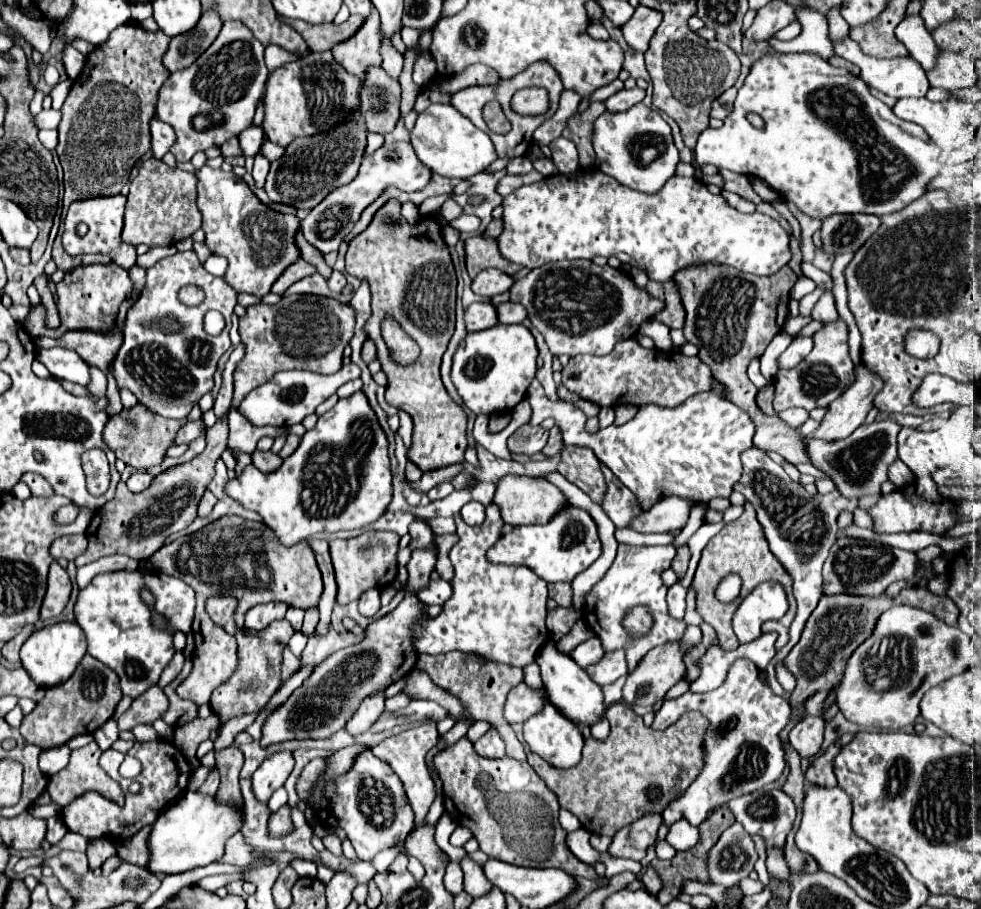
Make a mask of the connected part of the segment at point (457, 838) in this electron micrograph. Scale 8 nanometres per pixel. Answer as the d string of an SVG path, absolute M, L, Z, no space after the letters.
M456 827L450 837L450 843L455 847L461 847L468 841L468 839L470 839L470 837L472 837L472 833L470 833L468 829L464 829L464 827Z

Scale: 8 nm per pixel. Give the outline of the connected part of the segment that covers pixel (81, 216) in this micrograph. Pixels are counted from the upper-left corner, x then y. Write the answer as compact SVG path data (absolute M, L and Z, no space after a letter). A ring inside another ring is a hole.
M112 195L112 197L94 197L94 199L84 199L84 201L74 201L66 213L64 219L64 235L62 243L66 253L72 256L84 254L108 255L116 265L130 269L136 263L136 247L128 245L122 241L121 233L124 227L124 205L126 205L126 195ZM86 223L88 233L78 235L76 225Z

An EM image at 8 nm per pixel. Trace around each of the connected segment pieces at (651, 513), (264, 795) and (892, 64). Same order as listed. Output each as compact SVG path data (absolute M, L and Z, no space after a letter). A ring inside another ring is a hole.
M664 497L652 509L642 511L638 517L634 517L628 527L638 533L680 531L688 521L690 503L692 501L680 497Z
M282 751L282 753L274 753L270 755L252 775L252 791L254 797L260 803L266 803L272 793L284 785L284 781L288 779L290 771L294 767L294 759L292 753Z
M850 37L844 39L842 43L834 43L834 49L836 49L836 53L838 53L840 57L844 57L844 59L856 63L856 65L862 69L860 77L862 77L870 87L874 87L874 89L878 89L878 91L882 91L882 93L886 93L886 95L890 95L890 97L896 97L896 99L900 99L900 97L924 97L926 91L928 91L928 87L930 87L922 65L920 65L912 55L908 55L908 57L894 57L894 59L868 57L868 55L864 55L864 53L860 51L860 47L858 47Z

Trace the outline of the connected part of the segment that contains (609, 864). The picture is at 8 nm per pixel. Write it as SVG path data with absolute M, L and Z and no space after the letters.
M604 853L604 867L606 867L606 879L622 873L622 871L632 871L632 873L640 873L642 865L634 859L622 859L622 857L608 857L608 853Z

